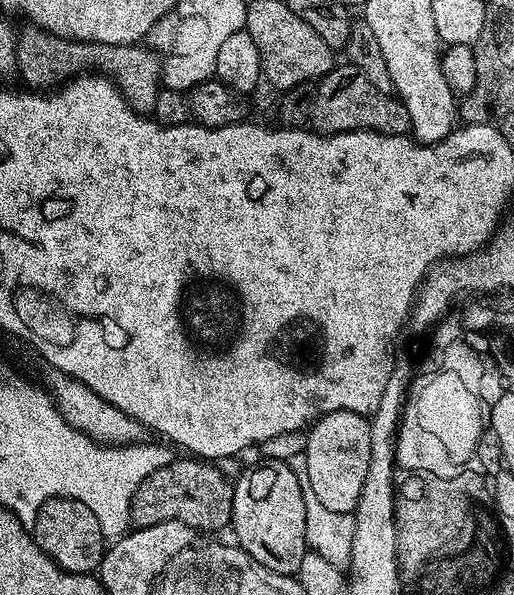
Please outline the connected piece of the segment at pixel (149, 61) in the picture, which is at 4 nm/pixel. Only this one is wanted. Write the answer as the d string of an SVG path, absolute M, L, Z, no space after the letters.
M24 26L16 37L16 57L18 58L18 76L24 79L29 89L52 90L81 74L99 74L116 83L116 89L126 98L126 102L136 112L152 114L155 110L155 99L162 87L162 57L150 46L137 42L134 44L111 44L110 42L86 42L62 38L58 34L50 34L45 28Z

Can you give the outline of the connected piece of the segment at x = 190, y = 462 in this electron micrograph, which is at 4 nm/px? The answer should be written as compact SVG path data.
M174 458L166 466L154 470L138 486L138 490L132 499L130 514L132 515L132 524L137 528L154 526L158 522L186 522L193 530L200 528L204 532L216 532L219 528L227 529L232 522L232 485L231 479L224 477L224 472L215 463L209 462L203 458L184 458L180 460Z

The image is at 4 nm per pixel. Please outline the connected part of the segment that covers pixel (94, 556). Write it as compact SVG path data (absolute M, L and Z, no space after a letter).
M58 496L49 498L38 510L38 518L34 525L34 539L38 547L47 556L51 556L52 561L59 568L65 568L68 572L77 574L95 573L99 569L106 551L106 541L102 534L102 526L98 526L98 518L94 518L94 513L91 512L90 506L86 506L77 500L63 500Z

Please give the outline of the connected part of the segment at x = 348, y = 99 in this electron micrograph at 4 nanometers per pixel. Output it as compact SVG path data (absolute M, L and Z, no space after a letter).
M333 67L326 76L321 76L312 94L311 127L321 134L333 132L381 132L387 136L408 136L412 131L410 114L406 114L406 106L395 95L388 95L377 89L359 72L356 67Z

